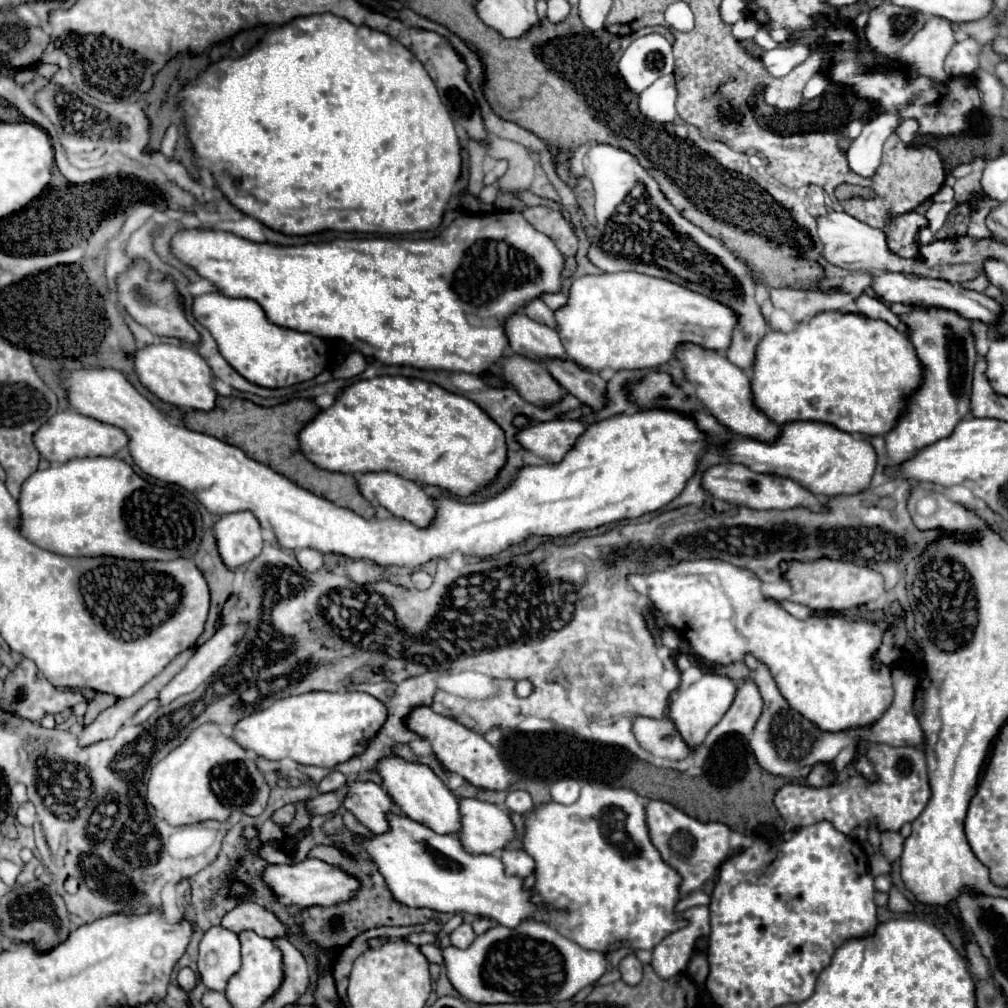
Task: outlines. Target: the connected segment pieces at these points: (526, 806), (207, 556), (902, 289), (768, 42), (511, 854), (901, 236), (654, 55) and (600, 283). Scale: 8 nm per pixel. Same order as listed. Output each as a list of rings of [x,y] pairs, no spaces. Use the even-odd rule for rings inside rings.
[[[522,790],[508,792],[506,806],[508,806],[512,812],[516,812],[516,814],[526,814],[526,812],[530,812],[530,810],[532,810],[530,794],[528,794],[528,792],[522,792]]]
[[[212,528],[204,530],[204,538],[202,538],[200,550],[194,556],[194,560],[196,560],[196,566],[200,568],[200,572],[204,574],[206,582],[210,586],[210,594],[212,594],[212,606],[210,606],[210,614],[208,614],[208,622],[206,622],[206,632],[198,640],[198,646],[200,646],[214,634],[216,620],[220,616],[220,608],[222,608],[224,600],[228,600],[228,596],[234,592],[234,588],[232,588],[234,570],[230,570],[222,562]]]
[[[876,274],[874,276],[874,284],[872,288],[876,290],[876,294],[892,304],[892,302],[904,302],[904,304],[922,304],[922,306],[928,306],[928,308],[944,308],[944,310],[952,310],[956,314],[960,314],[962,318],[974,322],[982,322],[982,324],[994,324],[1002,318],[1002,306],[982,294],[982,292],[976,292],[976,290],[968,290],[960,284],[952,284],[952,282],[946,282],[946,280],[938,280],[938,278],[920,278],[920,276],[910,276],[910,274]]]
[[[762,28],[762,30],[754,36],[754,44],[756,44],[756,46],[760,46],[762,50],[772,50],[772,48],[776,48],[776,46],[778,46],[778,42],[774,42],[774,40],[770,38],[770,34],[768,34],[768,30],[766,30],[766,28]]]
[[[504,850],[502,862],[506,866],[506,872],[512,876],[526,878],[526,876],[536,872],[536,862],[524,850]]]
[[[908,212],[896,218],[890,218],[884,232],[888,236],[888,246],[892,252],[904,258],[918,258],[916,252],[916,232],[920,226],[926,226],[926,218],[918,212]]]
[[[660,34],[640,36],[624,50],[618,68],[626,84],[640,94],[656,78],[674,74],[672,44]]]
[[[616,272],[616,274],[600,274],[600,276],[582,276],[582,278],[576,278],[570,286],[570,296],[568,296],[568,304],[556,312],[556,322],[558,322],[558,334],[560,334],[560,340],[564,344],[564,350],[566,354],[580,366],[592,370],[592,372],[600,372],[604,368],[612,368],[612,370],[654,370],[662,364],[668,364],[670,360],[676,358],[676,346],[680,344],[696,344],[704,350],[714,350],[714,352],[726,352],[730,348],[730,340],[732,340],[732,330],[736,328],[738,324],[738,314],[728,308],[726,304],[710,298],[710,296],[704,296],[700,292],[694,292],[690,288],[684,288],[676,282],[670,282],[670,280],[664,280],[664,278],[654,278],[654,276],[646,276],[646,274],[638,274],[638,272]]]

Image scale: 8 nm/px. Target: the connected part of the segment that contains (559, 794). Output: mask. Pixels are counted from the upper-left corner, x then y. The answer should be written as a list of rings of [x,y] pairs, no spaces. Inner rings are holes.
[[[572,778],[568,780],[558,780],[552,784],[552,800],[558,804],[574,804],[580,794],[580,784]]]

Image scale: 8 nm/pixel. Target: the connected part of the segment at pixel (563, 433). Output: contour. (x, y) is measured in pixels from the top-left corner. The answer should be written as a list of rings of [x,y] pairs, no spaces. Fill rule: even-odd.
[[[554,420],[524,428],[516,438],[528,452],[542,456],[550,464],[560,464],[584,430],[586,426],[580,420]]]

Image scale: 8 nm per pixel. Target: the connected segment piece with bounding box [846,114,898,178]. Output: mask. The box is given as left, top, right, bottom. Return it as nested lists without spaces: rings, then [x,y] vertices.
[[[880,114],[874,120],[866,122],[862,134],[846,150],[850,170],[862,178],[872,178],[882,160],[882,144],[896,128],[898,116],[892,114]]]

